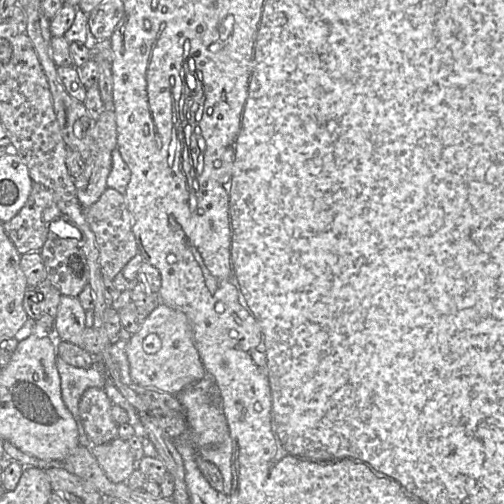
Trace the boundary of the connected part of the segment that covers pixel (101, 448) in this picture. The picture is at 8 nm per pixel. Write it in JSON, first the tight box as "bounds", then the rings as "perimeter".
{"bounds":[90,438,137,483],"perimeter":[[[120,438],[102,445],[91,445],[90,450],[107,477],[114,483],[126,482],[137,468],[132,449],[127,441]]]}

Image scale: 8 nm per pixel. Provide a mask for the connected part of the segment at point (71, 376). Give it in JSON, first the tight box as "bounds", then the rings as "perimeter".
{"bounds":[56,355,107,446],"perimeter":[[[58,355],[56,366],[60,375],[62,399],[77,423],[79,443],[90,446],[81,422],[78,405],[82,394],[88,388],[104,388],[107,381],[104,366],[100,362],[99,356],[93,356],[93,364],[89,368],[76,368],[67,364]]]}

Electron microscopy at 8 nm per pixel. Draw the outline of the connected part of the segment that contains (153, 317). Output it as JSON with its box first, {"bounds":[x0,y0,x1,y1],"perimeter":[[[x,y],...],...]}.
{"bounds":[127,303,207,395],"perimeter":[[[164,303],[145,318],[141,328],[127,342],[130,376],[144,388],[177,395],[207,375],[195,346],[187,316]]]}

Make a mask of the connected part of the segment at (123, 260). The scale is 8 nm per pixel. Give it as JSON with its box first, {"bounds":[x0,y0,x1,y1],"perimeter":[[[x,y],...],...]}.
{"bounds":[84,188,138,279],"perimeter":[[[107,188],[100,198],[84,209],[99,250],[99,264],[103,278],[110,279],[121,273],[126,264],[138,254],[138,246],[132,230],[131,216],[125,196],[113,188]]]}

